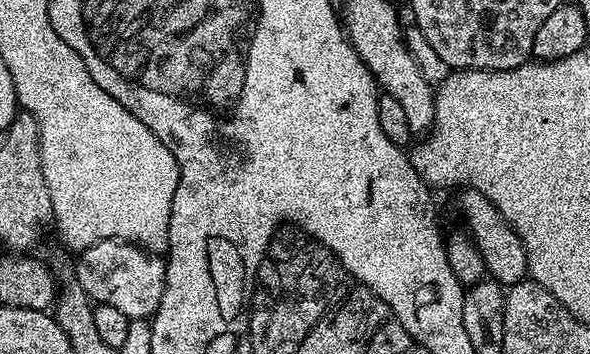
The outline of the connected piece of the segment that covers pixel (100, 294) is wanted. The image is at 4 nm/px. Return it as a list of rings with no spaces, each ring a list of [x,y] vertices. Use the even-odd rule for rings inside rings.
[[[99,241],[96,245],[82,250],[78,257],[79,261],[74,262],[75,274],[81,287],[95,305],[117,307],[117,311],[122,311],[132,321],[154,317],[161,303],[161,291],[165,291],[165,271],[167,270],[167,262],[158,252],[141,249],[127,241]]]

